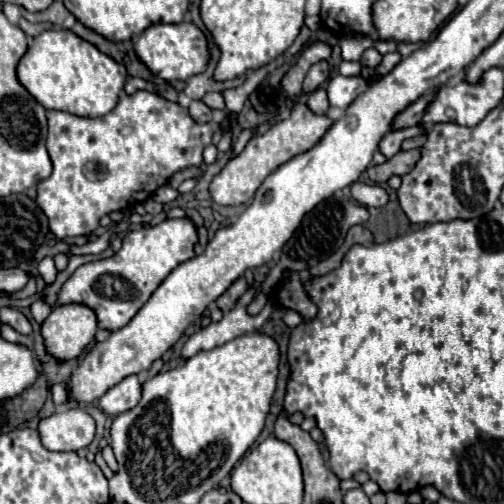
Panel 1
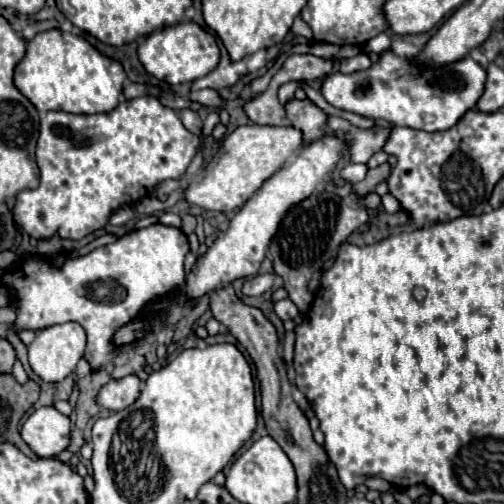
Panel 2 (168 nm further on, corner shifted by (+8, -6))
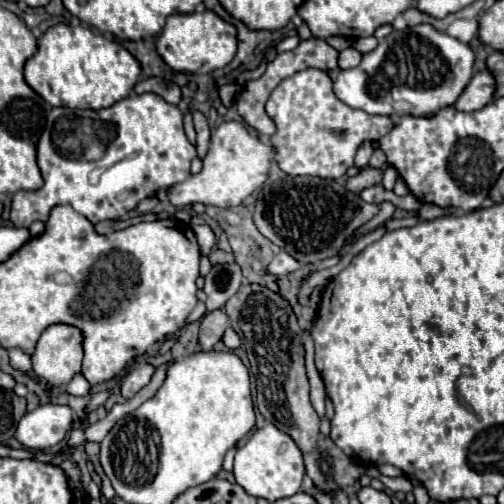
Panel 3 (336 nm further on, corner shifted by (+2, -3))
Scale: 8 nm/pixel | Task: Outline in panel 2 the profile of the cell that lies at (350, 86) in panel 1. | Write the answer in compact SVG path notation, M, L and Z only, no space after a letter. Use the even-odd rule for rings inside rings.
M384 50L368 70L356 74L334 72L322 82L322 96L336 108L374 120L386 120L394 126L408 126L426 132L452 128L484 92L486 72L470 56L446 66L424 66L416 56L396 56ZM434 70L434 72L432 72ZM448 70L448 72L438 72Z

